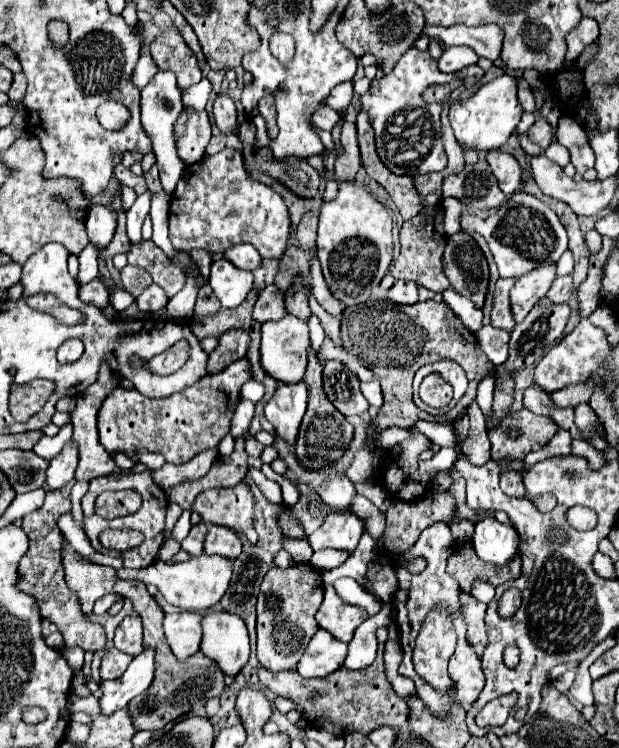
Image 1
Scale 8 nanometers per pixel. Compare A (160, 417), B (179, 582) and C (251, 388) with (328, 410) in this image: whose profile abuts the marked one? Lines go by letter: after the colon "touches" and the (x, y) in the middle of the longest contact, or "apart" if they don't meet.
A: apart
B: apart
C: apart

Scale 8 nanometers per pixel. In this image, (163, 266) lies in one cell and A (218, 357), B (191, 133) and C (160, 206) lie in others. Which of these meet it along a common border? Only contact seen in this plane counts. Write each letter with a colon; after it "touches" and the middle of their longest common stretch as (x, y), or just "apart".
A: apart
B: apart
C: touches (163, 252)

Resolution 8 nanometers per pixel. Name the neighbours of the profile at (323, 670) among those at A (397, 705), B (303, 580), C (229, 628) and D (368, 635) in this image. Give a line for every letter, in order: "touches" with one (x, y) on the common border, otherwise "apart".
A: touches (317, 678)
B: touches (305, 647)
C: apart
D: touches (346, 654)

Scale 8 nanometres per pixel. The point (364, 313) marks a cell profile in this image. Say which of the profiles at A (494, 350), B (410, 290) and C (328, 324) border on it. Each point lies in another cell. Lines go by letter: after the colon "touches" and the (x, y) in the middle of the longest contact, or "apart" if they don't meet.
A: touches (484, 351)
B: touches (401, 303)
C: touches (339, 332)

